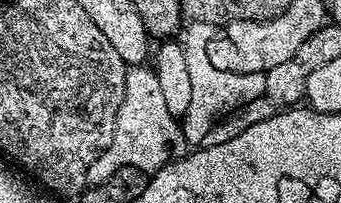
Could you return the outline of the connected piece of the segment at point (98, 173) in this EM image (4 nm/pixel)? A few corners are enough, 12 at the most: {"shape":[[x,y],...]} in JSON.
{"shape":[[146,64],[126,72],[112,144],[92,186],[121,166],[156,171],[187,146]]}

